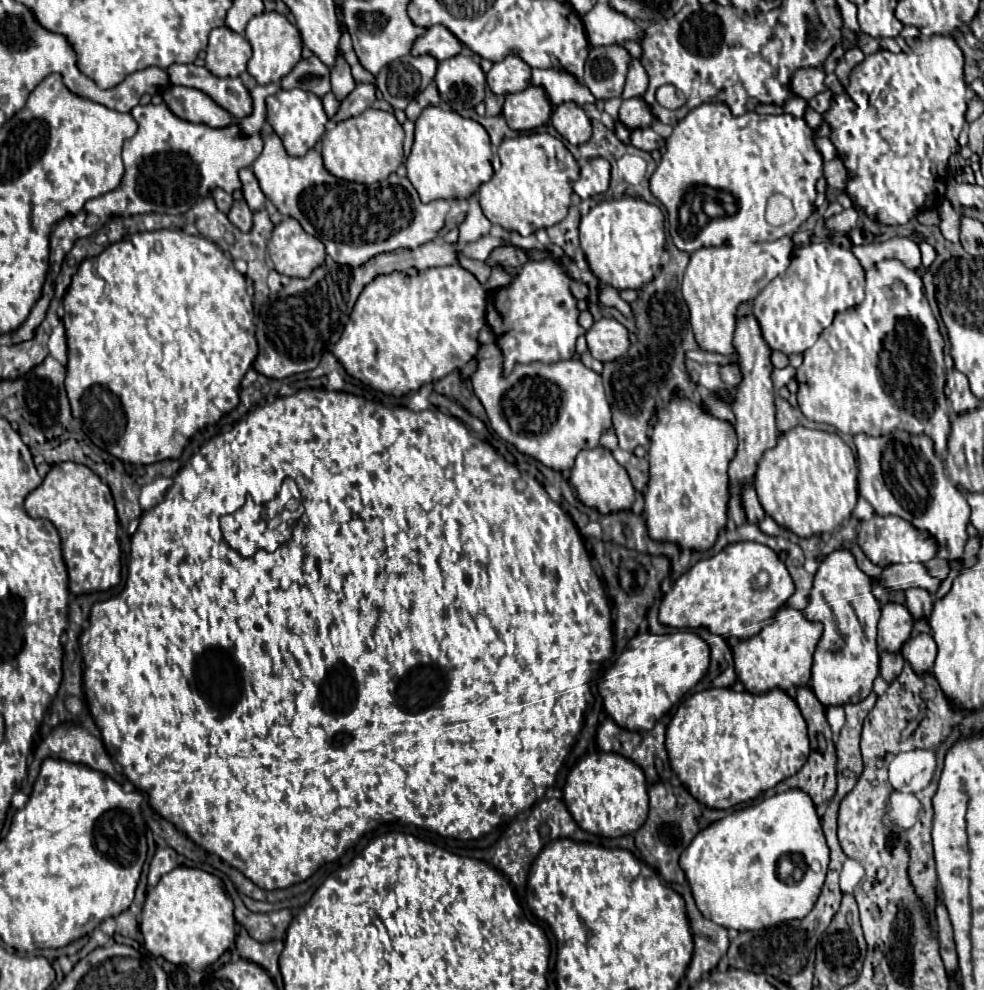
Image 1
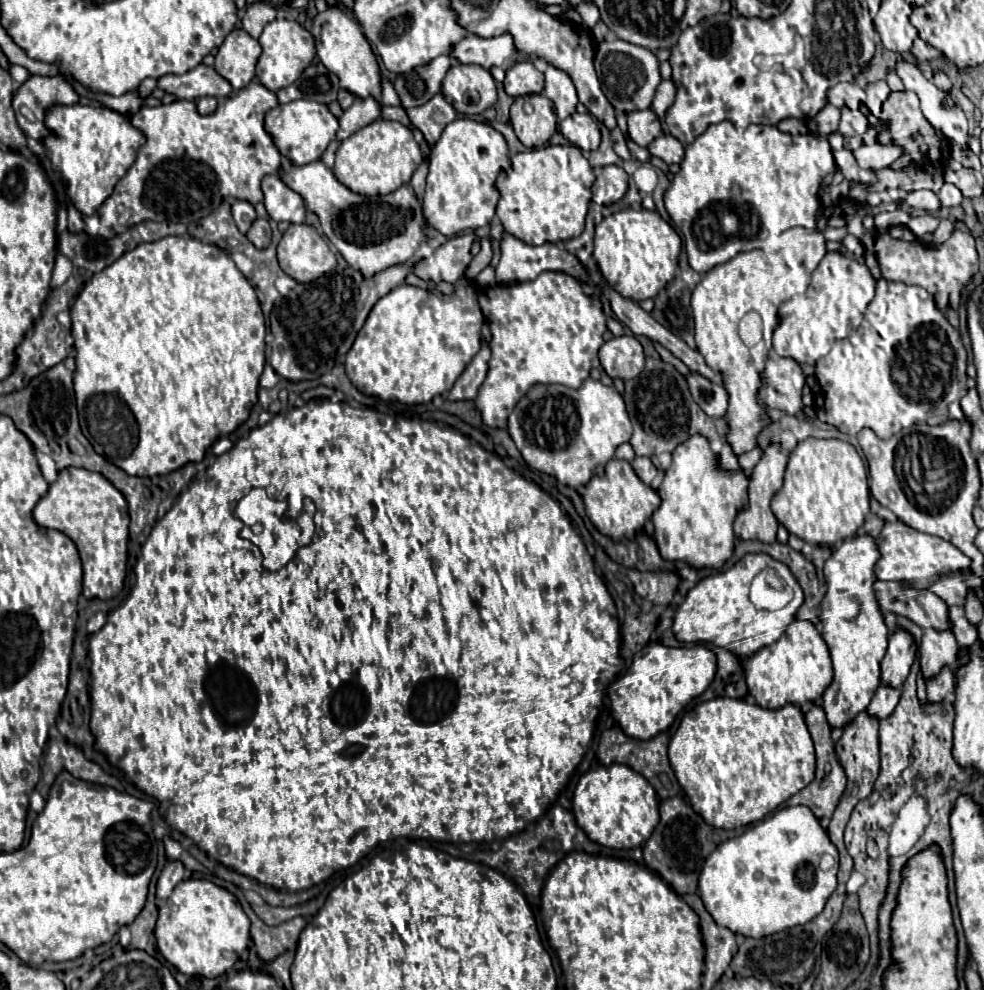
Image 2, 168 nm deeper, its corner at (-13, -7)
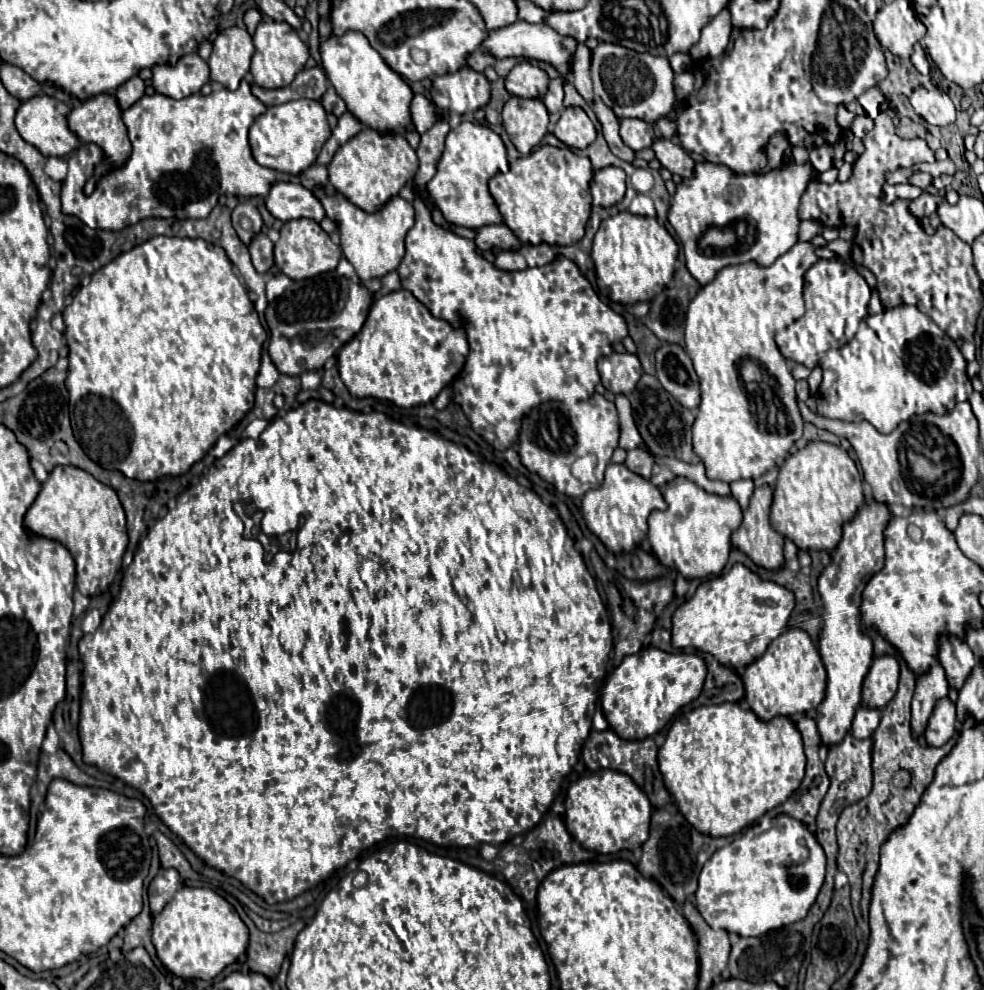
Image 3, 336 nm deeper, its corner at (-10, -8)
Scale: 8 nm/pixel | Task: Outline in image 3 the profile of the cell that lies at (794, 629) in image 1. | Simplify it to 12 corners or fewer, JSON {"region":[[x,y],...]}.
{"region":[[788,628],[744,674],[764,722],[814,710],[826,668],[804,630]]}

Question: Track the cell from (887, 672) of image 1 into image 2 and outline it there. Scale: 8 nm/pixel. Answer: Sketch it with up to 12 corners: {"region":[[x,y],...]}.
{"region":[[881,685],[867,713],[885,719],[899,703],[901,689]]}

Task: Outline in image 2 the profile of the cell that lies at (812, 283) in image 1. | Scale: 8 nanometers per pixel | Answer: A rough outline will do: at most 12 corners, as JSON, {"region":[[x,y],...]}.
{"region":[[827,253],[781,305],[773,351],[815,365],[875,297],[865,263]]}

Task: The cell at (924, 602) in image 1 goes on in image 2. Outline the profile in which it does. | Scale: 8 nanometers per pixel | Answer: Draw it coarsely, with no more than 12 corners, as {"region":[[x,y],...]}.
{"region":[[925,629],[921,669],[925,679],[957,661],[951,629]]}

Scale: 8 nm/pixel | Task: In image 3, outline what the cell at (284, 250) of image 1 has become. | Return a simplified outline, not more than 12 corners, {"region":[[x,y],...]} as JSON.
{"region":[[310,218],[288,220],[274,244],[292,280],[330,272],[340,246]]}

